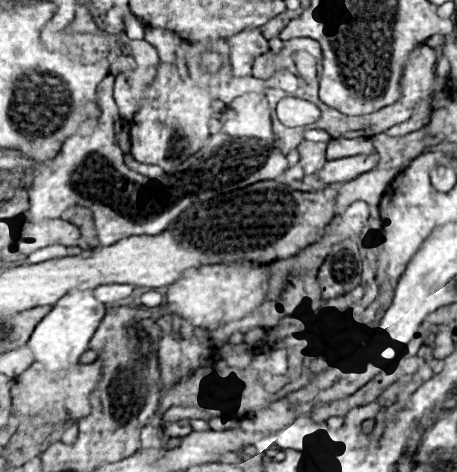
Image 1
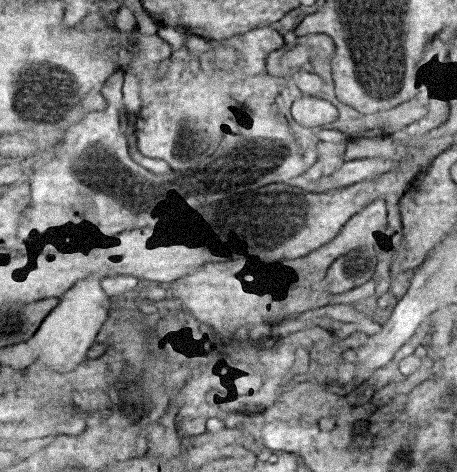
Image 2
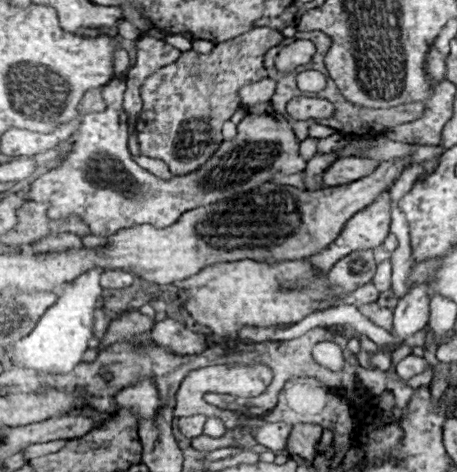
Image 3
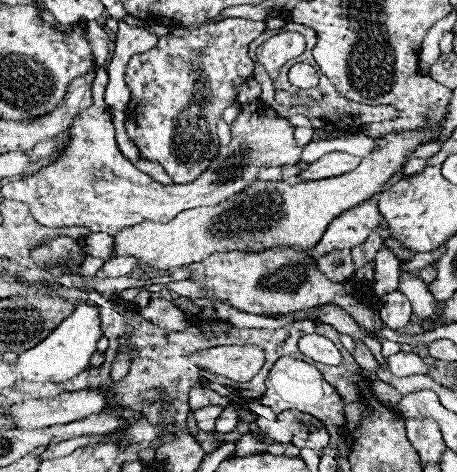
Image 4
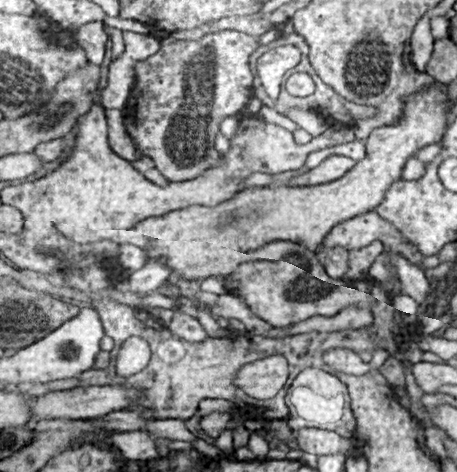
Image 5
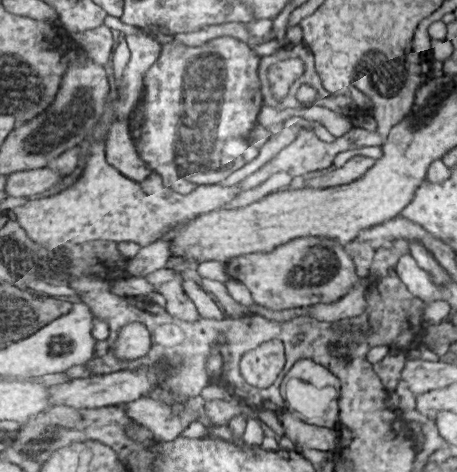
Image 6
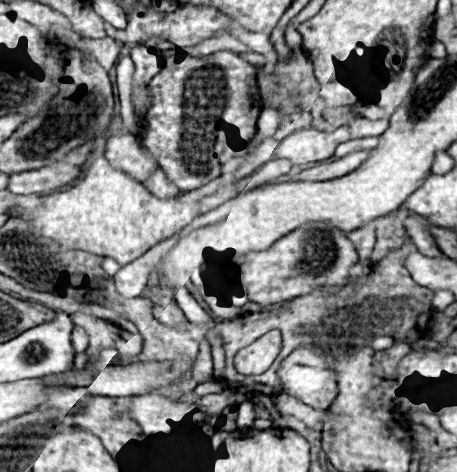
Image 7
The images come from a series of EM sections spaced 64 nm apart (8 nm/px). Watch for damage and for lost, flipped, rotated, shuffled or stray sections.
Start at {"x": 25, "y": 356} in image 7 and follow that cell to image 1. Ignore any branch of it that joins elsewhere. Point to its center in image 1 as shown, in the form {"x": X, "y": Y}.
{"x": 63, "y": 335}

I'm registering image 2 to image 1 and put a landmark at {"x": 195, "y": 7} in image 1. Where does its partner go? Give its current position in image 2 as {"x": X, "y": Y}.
{"x": 209, "y": 3}

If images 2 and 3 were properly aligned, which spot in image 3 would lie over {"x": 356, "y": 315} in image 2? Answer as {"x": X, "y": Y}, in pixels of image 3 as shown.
{"x": 358, "y": 317}

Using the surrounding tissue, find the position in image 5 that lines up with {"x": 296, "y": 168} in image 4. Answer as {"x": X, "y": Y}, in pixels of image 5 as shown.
{"x": 296, "y": 173}

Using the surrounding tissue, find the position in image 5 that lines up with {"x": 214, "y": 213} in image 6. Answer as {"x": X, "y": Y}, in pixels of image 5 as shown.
{"x": 189, "y": 211}

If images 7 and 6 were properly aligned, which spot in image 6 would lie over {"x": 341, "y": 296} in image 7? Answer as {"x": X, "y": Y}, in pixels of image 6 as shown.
{"x": 339, "y": 308}

